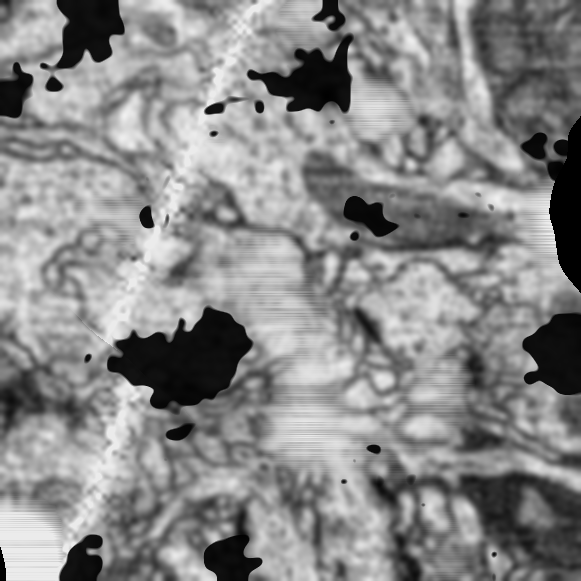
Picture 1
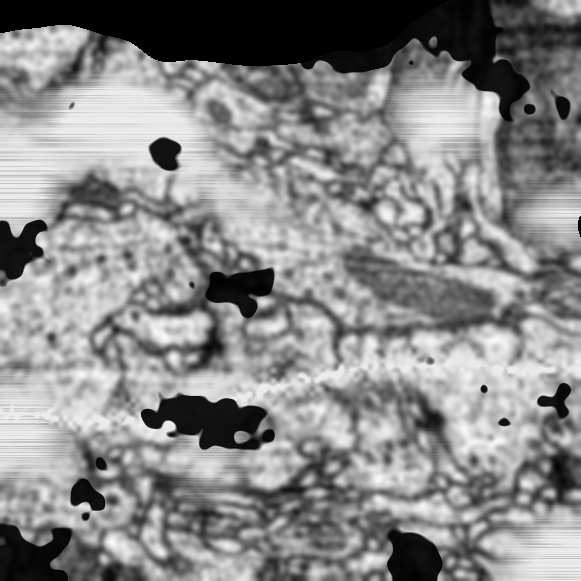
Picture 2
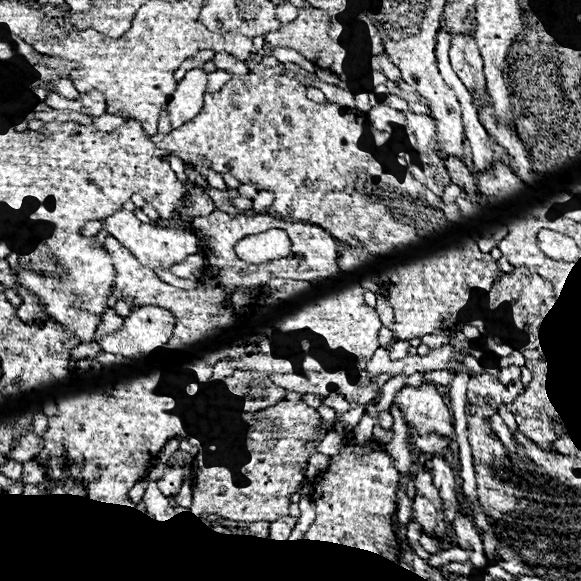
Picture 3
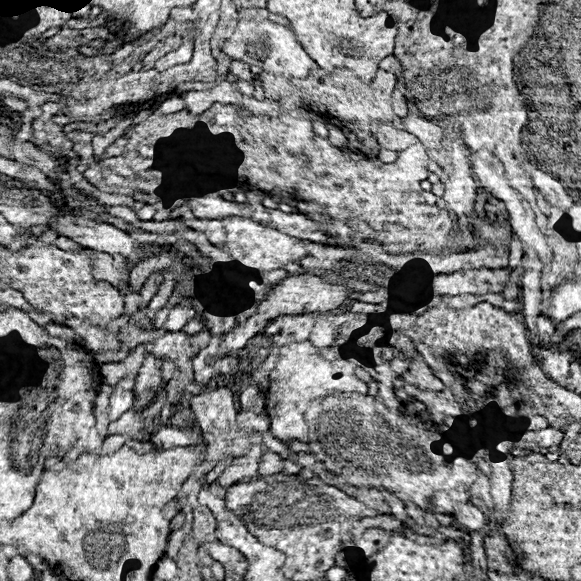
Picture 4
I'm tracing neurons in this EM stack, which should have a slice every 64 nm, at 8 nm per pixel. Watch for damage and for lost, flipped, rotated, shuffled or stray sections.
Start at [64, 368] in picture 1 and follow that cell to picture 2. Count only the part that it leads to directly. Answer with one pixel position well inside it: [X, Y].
[50, 502]

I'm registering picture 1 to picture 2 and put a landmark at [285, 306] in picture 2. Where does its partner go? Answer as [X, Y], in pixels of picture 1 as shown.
[259, 236]

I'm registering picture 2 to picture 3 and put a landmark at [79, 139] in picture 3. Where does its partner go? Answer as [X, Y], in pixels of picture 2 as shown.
[94, 231]

